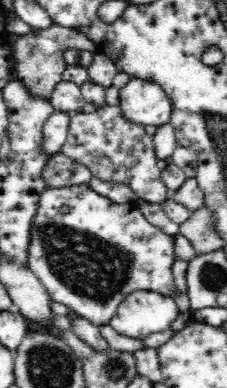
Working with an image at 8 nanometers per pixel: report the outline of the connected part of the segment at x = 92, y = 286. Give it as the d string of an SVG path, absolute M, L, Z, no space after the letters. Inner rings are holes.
M87 184L62 188L49 186L40 193L38 209L32 221L27 265L36 273L52 300L69 307L72 312L99 327L110 325L117 308L132 293L156 291L164 296L175 295L177 287L172 273L176 257L174 245L175 236L164 233L148 222L133 204L115 203ZM64 205L68 207L68 213L60 211Z

